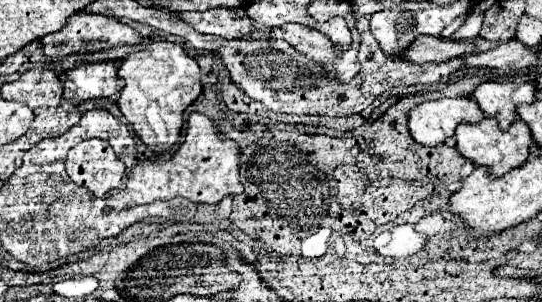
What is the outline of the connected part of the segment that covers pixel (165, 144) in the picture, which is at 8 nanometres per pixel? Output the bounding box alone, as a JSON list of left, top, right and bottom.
[116,40,202,152]

